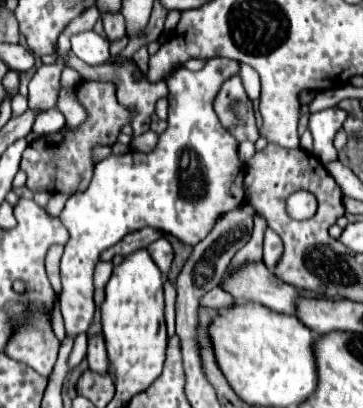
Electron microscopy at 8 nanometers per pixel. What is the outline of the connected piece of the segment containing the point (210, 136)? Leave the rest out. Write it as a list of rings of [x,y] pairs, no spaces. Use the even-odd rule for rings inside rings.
[[[210,58],[206,66],[198,72],[190,72],[184,66],[176,68],[170,76],[166,76],[168,84],[168,128],[160,134],[156,148],[144,156],[138,156],[136,150],[130,150],[120,156],[108,156],[94,166],[92,180],[84,192],[72,194],[60,214],[62,224],[70,232],[70,240],[66,244],[60,274],[62,274],[62,294],[60,294],[60,312],[66,326],[66,336],[76,338],[82,332],[88,332],[94,320],[94,270],[100,262],[100,254],[114,244],[118,244],[126,234],[144,228],[144,222],[150,228],[172,234],[186,244],[198,244],[206,238],[206,234],[214,228],[216,220],[240,206],[244,200],[244,164],[238,160],[238,142],[232,138],[218,122],[216,112],[212,108],[212,100],[220,90],[220,84],[238,72],[238,62],[230,58]]]

